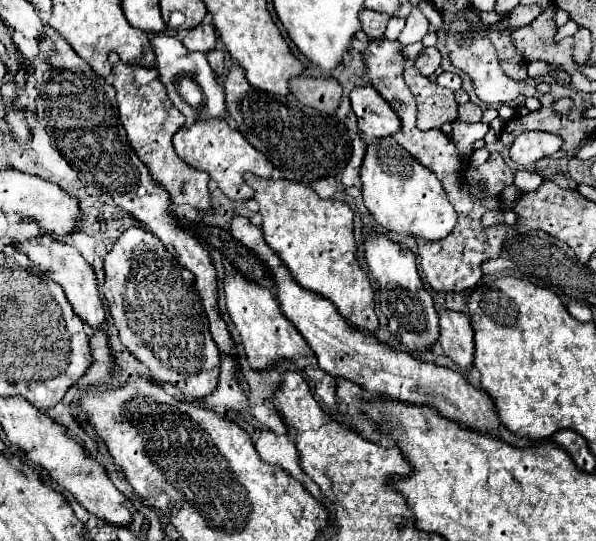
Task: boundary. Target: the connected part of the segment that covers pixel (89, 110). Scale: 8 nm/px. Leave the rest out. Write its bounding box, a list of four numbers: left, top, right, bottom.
[31,34,235,358]

